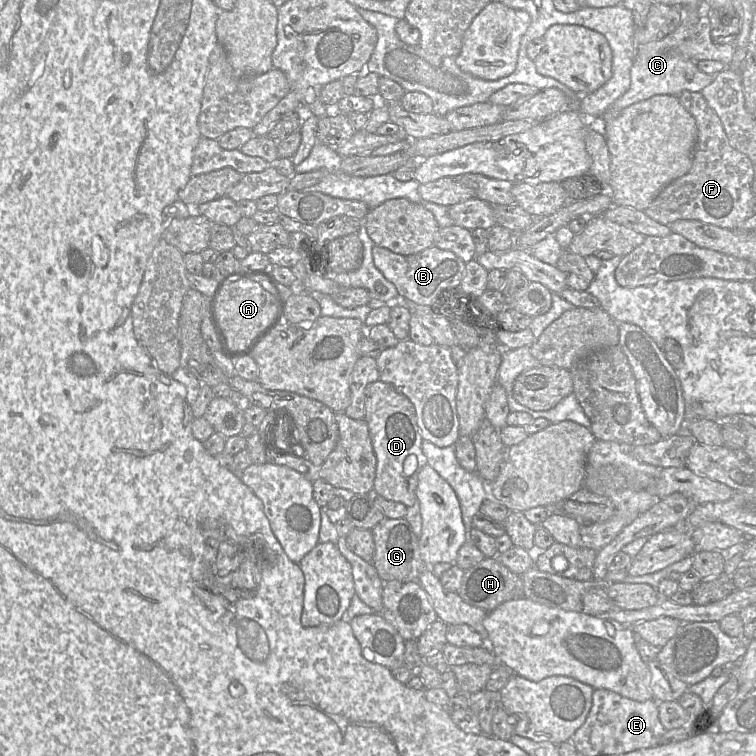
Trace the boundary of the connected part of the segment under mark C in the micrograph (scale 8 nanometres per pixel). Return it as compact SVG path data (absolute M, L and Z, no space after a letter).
M680 7L681 22L679 26L664 38L638 45L636 57L631 67L631 83L628 90L614 101L608 111L600 118L607 122L626 107L646 100L655 95L676 95L683 91L701 92L715 78L713 74L707 74L697 68L697 62L684 58L678 53L678 46L692 33L703 13L699 8Z

